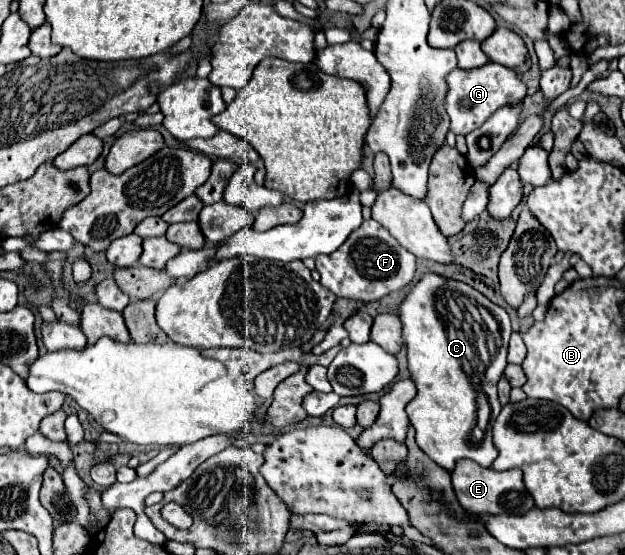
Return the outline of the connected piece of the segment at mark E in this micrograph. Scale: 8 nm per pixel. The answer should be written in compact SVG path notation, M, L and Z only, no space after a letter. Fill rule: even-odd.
M460 459L452 471L452 487L458 497L458 503L474 515L524 515L534 507L534 499L522 483L522 471L494 471L492 467L484 469L474 461Z

